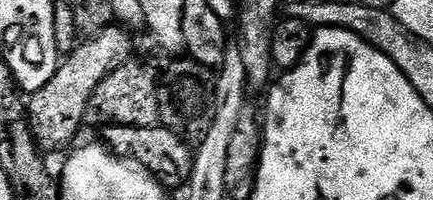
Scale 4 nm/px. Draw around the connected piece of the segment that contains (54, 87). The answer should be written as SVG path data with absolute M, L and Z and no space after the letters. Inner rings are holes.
M111 25L92 39L83 40L56 68L47 85L31 92L26 103L28 121L41 148L64 147L67 143L77 142L76 134L85 126L84 114L96 84L114 73L114 69L122 69L122 65L133 62L132 39L128 35L131 35L129 28Z

